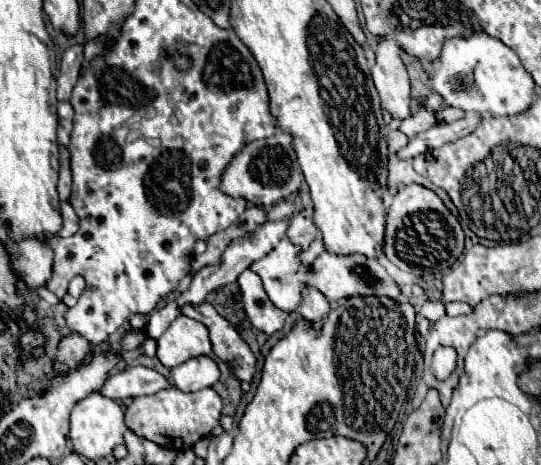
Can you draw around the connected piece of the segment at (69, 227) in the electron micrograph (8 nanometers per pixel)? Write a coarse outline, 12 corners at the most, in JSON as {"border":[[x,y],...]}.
{"border":[[61,201],[63,227],[59,237],[69,237],[79,229],[79,219],[69,201]]}

